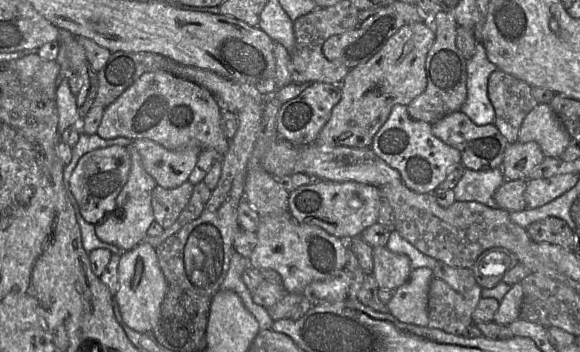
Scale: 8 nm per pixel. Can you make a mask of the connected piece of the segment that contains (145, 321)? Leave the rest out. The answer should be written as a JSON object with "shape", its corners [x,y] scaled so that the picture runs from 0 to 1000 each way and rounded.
{"shape":[[[240,690],[229,707],[210,716],[203,756],[205,824],[198,835],[209,901],[216,920],[240,946],[255,946],[272,918],[278,866],[290,821],[290,801],[276,761],[269,705]]]}

